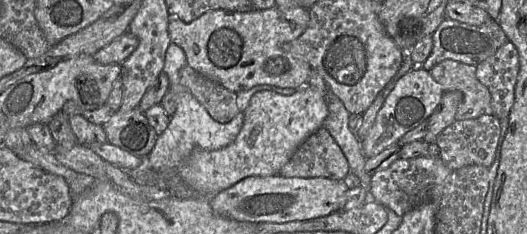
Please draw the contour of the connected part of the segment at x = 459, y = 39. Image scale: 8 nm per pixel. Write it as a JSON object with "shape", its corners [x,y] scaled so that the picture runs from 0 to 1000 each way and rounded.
{"shape":[[[843,77],[820,145],[822,205],[799,291],[816,303],[827,274],[844,252],[863,256],[905,282],[911,265],[939,226],[962,179],[962,154],[943,85],[930,81],[913,107],[892,107],[852,77]]]}

